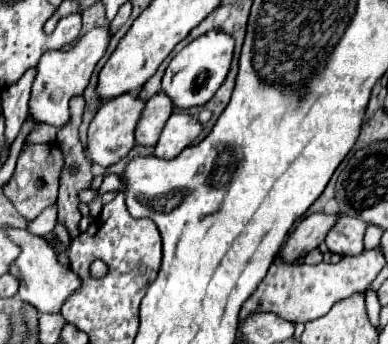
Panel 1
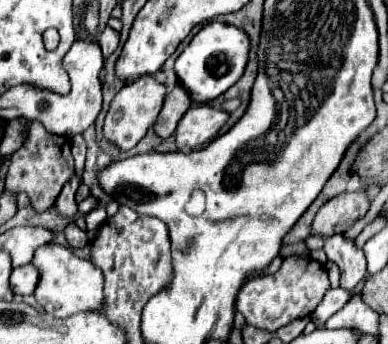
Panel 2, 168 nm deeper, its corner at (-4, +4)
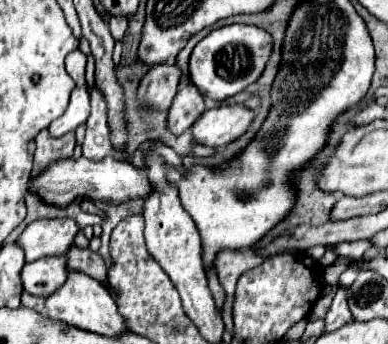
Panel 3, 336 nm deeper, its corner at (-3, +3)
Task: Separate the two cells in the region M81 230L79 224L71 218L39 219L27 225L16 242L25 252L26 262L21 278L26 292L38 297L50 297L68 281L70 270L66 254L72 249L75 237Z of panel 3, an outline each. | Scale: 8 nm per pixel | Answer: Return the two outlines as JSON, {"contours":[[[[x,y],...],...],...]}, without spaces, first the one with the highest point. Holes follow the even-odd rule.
{"contours":[[[[71,218],[39,219],[27,225],[16,243],[25,252],[26,262],[31,262],[48,255],[67,254],[81,230]]],[[[66,254],[25,262],[21,275],[23,289],[31,295],[50,297],[68,281],[69,273]]]]}

